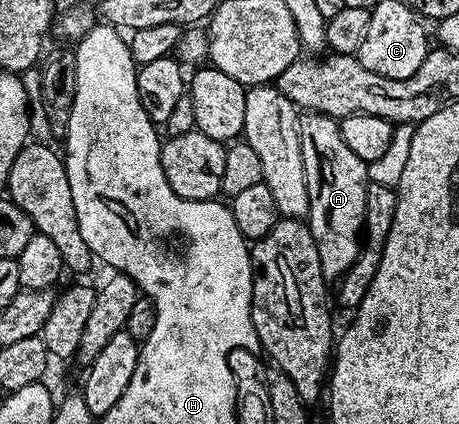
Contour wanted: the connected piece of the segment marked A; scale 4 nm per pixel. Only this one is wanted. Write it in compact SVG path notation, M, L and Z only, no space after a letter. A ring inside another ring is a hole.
M304 113L299 120L302 165L306 169L306 189L310 193L306 222L314 237L314 245L318 245L318 261L322 261L325 280L339 281L360 256L362 236L366 231L368 164L347 147L346 141L342 141L339 122L332 116Z

